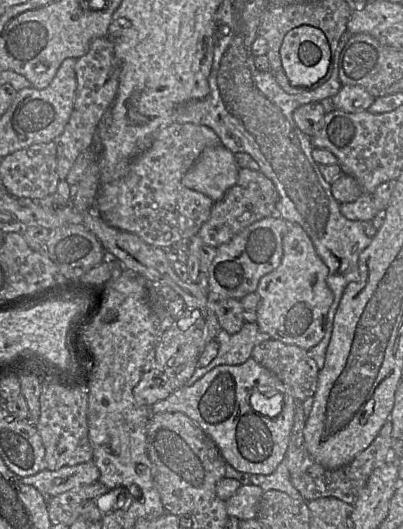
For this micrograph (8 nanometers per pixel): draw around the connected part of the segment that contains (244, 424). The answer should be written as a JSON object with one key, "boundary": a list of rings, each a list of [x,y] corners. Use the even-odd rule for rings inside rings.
{"boundary":[[[252,357],[240,365],[219,365],[191,386],[182,386],[150,407],[152,414],[183,413],[214,442],[225,462],[236,471],[270,475],[286,457],[294,425],[296,400],[284,383]],[[253,392],[282,396],[282,410],[275,418],[255,411],[250,405]]]}

